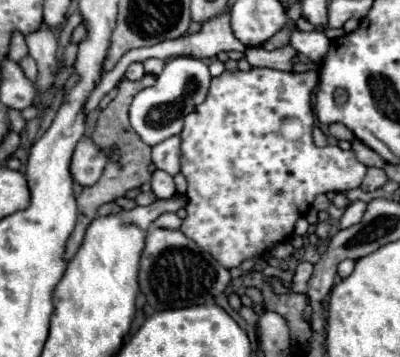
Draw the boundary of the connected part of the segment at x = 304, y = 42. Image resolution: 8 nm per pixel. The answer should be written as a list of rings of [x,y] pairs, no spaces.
[[[294,26],[294,50],[308,56],[316,64],[320,64],[328,52],[330,40],[324,32],[314,30],[314,32],[302,32]]]

